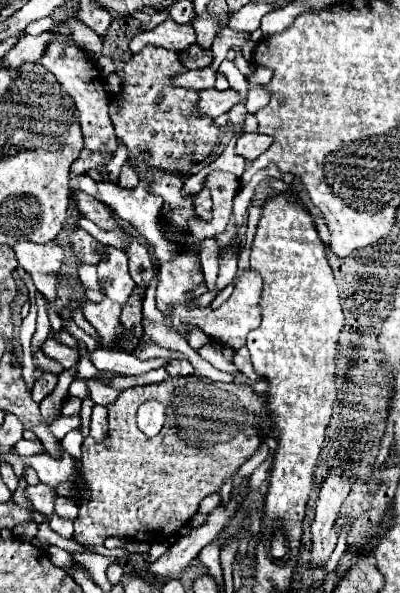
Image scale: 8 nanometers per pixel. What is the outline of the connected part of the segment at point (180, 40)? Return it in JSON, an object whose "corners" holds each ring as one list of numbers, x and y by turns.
{"corners":[[166,20,160,26,156,26,154,30,136,34,130,42,130,52,136,54,146,44,160,46,160,48,166,48,172,52,182,52,188,46,196,44,196,34,194,34,194,28,190,24,178,24,174,20]]}

